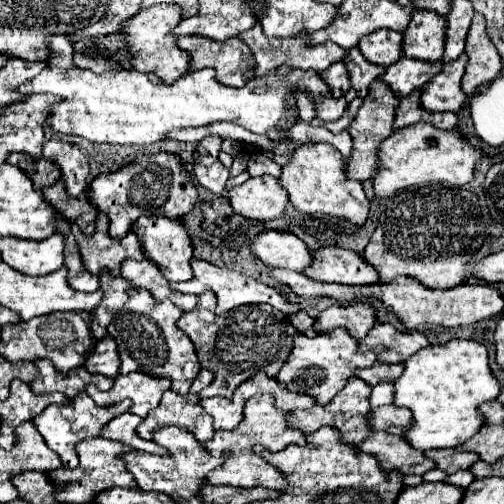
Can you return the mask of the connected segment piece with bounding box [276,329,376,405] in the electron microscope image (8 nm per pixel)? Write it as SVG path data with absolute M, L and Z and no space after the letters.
M332 329L316 337L296 335L292 353L288 355L280 373L276 375L276 381L284 383L288 391L310 395L316 399L316 405L324 405L332 401L332 397L340 391L340 387L344 387L344 383L352 377L354 369L370 367L372 363L376 363L374 351L360 353L358 341L352 339L344 329Z

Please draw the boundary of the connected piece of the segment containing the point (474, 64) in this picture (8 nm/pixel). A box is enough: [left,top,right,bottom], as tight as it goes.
[462,15,502,97]

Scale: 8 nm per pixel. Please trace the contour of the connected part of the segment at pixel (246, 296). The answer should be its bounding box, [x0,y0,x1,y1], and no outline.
[170,259,300,315]

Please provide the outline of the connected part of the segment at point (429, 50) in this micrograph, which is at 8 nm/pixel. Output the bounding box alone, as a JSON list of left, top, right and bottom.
[402,11,444,63]

